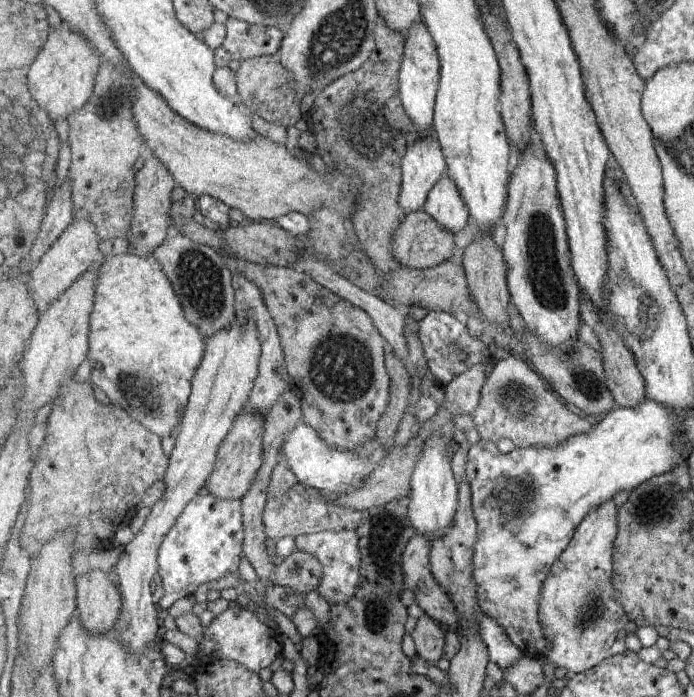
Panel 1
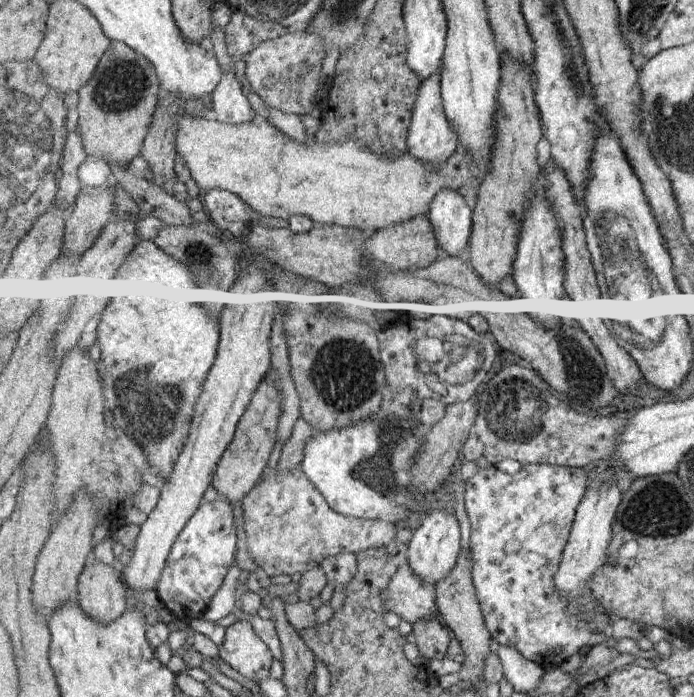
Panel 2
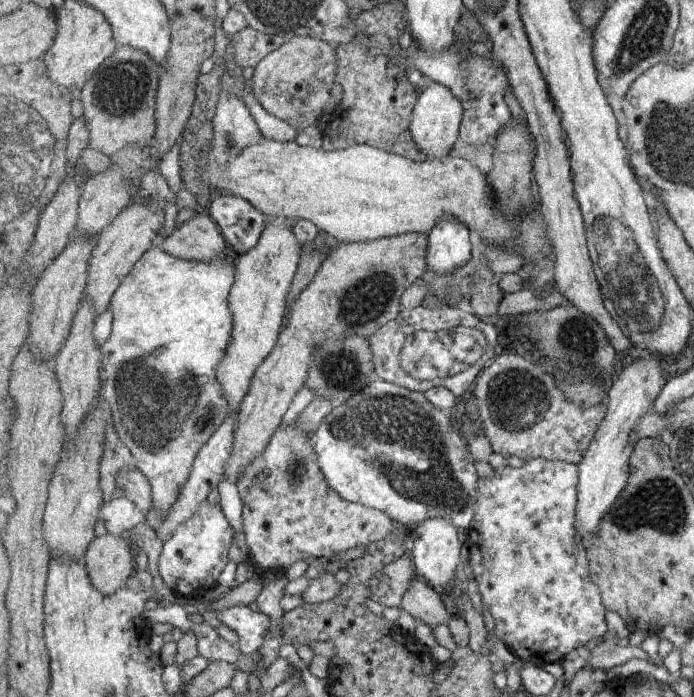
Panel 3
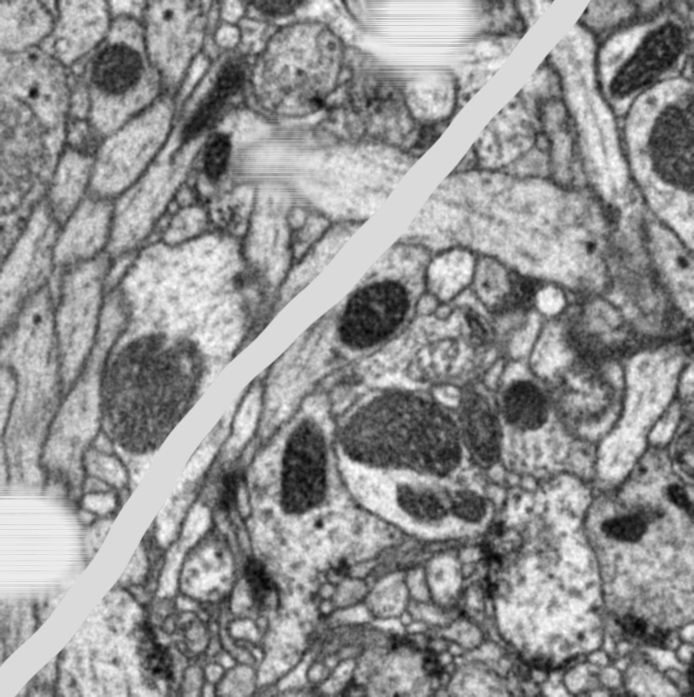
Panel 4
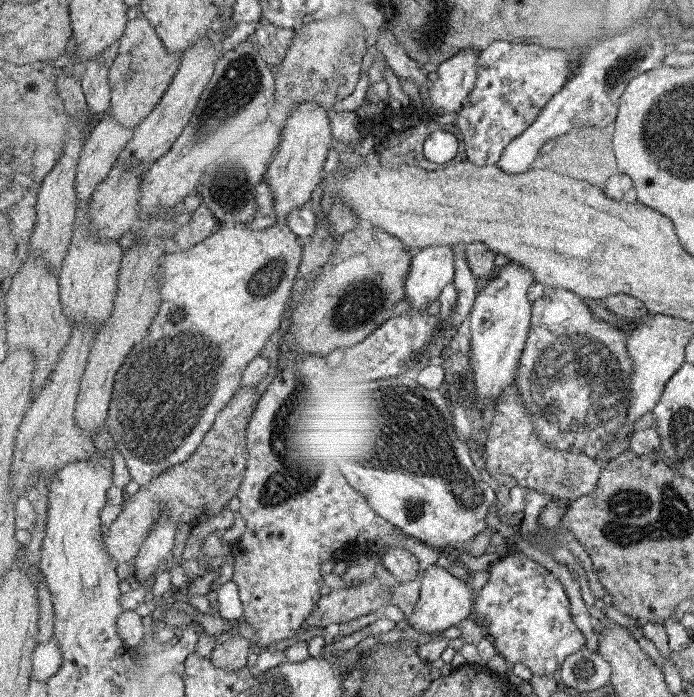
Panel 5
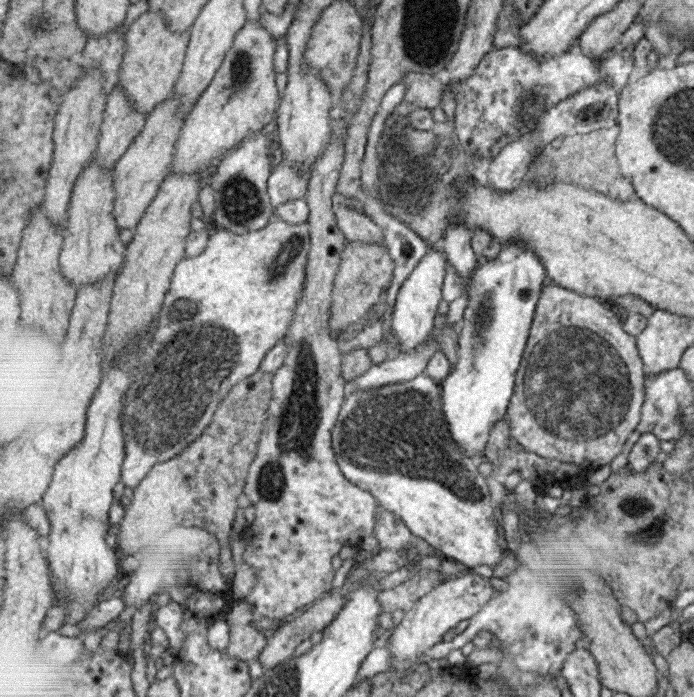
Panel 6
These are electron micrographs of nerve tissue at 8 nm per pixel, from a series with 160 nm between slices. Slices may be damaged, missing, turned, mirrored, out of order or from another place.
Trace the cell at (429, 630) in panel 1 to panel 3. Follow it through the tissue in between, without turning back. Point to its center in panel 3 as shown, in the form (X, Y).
(422, 601)

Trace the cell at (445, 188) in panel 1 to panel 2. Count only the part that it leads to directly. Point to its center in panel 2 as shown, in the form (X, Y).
(453, 221)

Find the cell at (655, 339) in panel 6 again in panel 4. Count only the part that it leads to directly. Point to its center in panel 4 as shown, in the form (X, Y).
(654, 374)

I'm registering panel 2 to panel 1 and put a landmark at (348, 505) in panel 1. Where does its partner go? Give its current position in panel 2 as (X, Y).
(348, 520)

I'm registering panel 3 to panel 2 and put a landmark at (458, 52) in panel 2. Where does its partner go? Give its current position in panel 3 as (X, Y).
(458, 72)

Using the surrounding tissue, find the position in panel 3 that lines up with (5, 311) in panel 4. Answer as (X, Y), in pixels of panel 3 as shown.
(10, 315)

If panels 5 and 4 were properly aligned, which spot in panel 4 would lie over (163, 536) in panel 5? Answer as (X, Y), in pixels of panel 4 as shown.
(176, 546)

